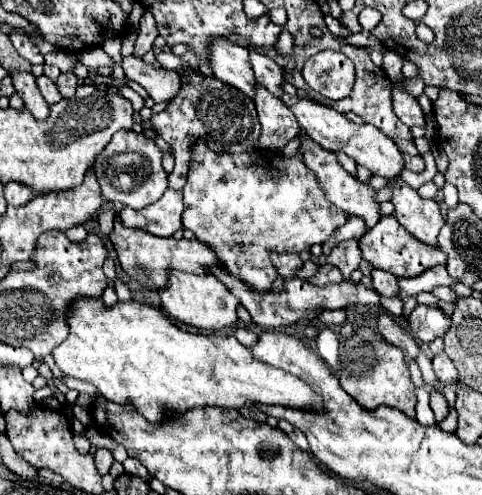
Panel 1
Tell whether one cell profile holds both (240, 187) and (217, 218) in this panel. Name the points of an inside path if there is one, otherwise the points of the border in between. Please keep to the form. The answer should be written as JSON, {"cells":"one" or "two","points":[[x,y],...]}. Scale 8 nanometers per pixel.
{"cells":"one","points":[[224,199]]}

